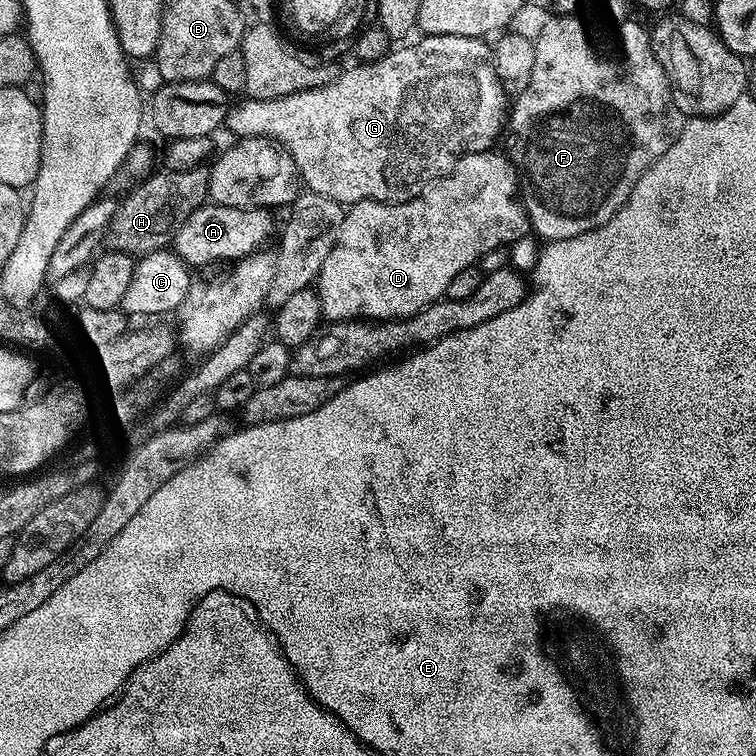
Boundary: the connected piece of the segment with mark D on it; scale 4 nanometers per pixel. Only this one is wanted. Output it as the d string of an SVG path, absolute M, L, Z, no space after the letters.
M496 151L466 154L452 172L412 200L401 204L363 200L351 205L345 211L336 244L322 263L318 277L324 316L332 322L403 320L445 299L450 281L462 270L479 265L483 256L498 251L503 244L529 235L528 211L524 209L516 166L505 153L503 156Z

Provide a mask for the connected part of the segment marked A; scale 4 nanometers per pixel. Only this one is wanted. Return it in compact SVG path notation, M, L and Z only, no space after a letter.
M205 202L190 214L188 220L176 232L174 251L189 266L212 264L215 260L228 260L227 262L243 260L263 245L260 243L267 238L268 231L272 228L272 220L268 217L271 215L265 209L249 207L248 212L244 211L243 207L231 208Z

